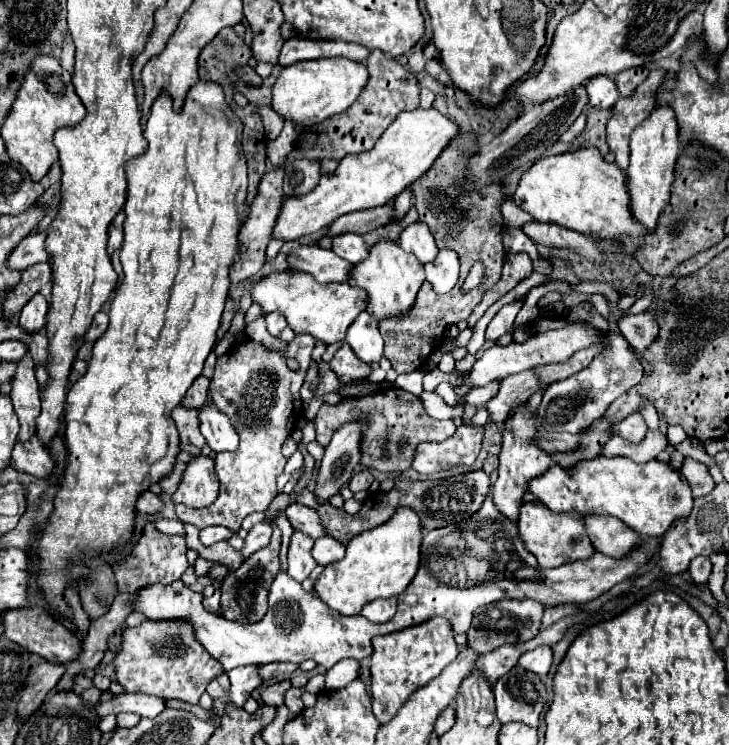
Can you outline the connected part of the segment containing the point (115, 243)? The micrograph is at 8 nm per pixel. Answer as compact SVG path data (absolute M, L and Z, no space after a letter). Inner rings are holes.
M120 210L118 216L110 224L110 230L108 230L108 252L110 254L114 254L120 248L120 244L122 244L122 236L124 236L122 234L122 224L124 224L124 218L126 218L126 214Z

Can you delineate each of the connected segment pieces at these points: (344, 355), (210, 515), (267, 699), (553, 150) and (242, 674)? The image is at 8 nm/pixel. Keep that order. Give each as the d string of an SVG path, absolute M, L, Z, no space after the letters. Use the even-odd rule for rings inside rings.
M342 342L340 350L336 352L336 356L330 362L330 370L338 376L338 380L342 384L364 380L370 374L370 366L360 362L356 358L356 354L352 354L352 348L348 346L348 342Z
M296 334L284 350L272 350L248 338L240 346L232 346L226 354L218 356L208 394L212 404L224 412L230 418L234 430L238 430L240 444L238 450L216 456L216 474L220 480L218 498L200 510L176 504L178 520L184 524L194 524L198 530L206 526L224 526L232 532L238 532L242 520L248 514L264 512L270 506L278 494L276 478L286 466L280 446L294 430L294 420L300 418L300 388L310 366L314 344L316 340L310 334ZM286 358L296 358L300 368L290 370L286 366Z
M280 680L280 682L276 682L276 684L270 684L270 686L266 686L264 690L262 690L262 702L266 704L266 706L282 706L284 704L284 694L286 694L286 690L290 688L290 680Z
M590 110L584 132L574 142L570 142L570 144L562 144L562 142L552 144L546 150L544 156L562 154L562 152L578 150L578 148L588 148L588 146L594 146L602 154L606 154L608 152L608 144L606 144L606 122L608 122L608 114L610 114L610 110Z
M240 666L227 672L230 680L230 698L234 706L242 708L250 698L250 692L262 684L258 666Z

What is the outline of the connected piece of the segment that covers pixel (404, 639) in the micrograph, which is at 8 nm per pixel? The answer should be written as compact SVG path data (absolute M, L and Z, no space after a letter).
M432 618L424 624L406 628L402 632L392 632L388 636L376 636L372 640L372 712L378 722L390 722L408 696L434 680L450 662L458 656L458 646L454 642L454 632L446 618Z

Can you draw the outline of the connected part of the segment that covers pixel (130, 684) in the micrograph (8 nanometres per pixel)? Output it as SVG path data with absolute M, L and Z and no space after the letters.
M146 620L136 628L126 628L122 644L122 652L116 656L114 666L124 690L198 704L206 686L222 674L220 662L216 662L196 640L194 628L188 620Z

